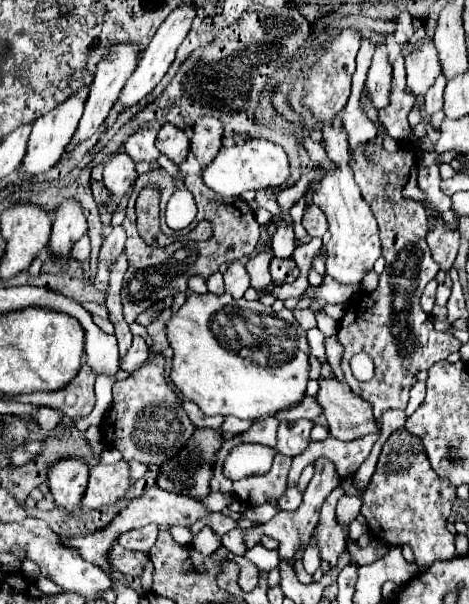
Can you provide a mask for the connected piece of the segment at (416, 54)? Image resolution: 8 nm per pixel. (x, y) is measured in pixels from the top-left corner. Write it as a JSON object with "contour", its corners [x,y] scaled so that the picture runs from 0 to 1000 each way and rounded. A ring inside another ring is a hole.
{"contour":[[[923,68],[898,71],[881,88],[864,94],[864,114],[868,114],[868,147],[885,161],[902,161],[928,131],[940,121],[932,81]]]}

